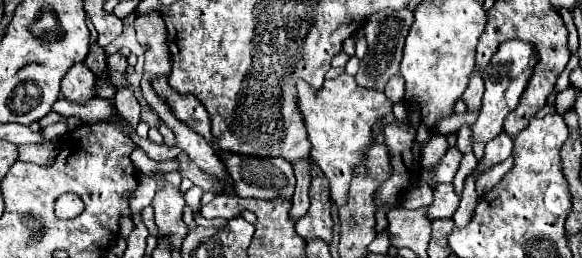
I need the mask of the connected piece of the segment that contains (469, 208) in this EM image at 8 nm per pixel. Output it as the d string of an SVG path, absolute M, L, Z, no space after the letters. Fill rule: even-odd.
M467 179L465 181L465 189L461 193L461 203L453 215L453 221L455 221L455 227L465 227L469 221L471 221L471 215L477 207L477 199L479 195L475 193L475 181L473 179Z

